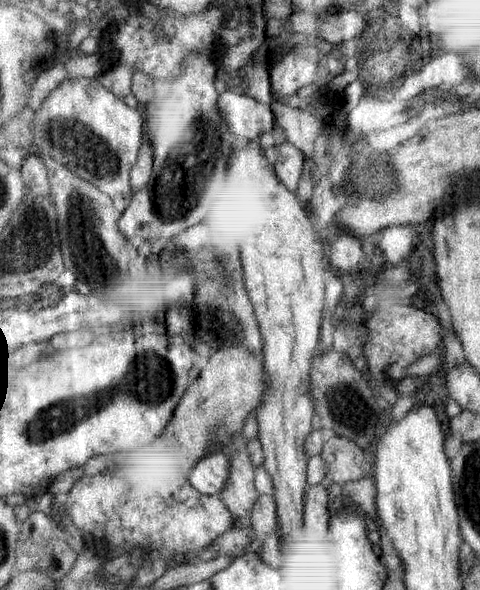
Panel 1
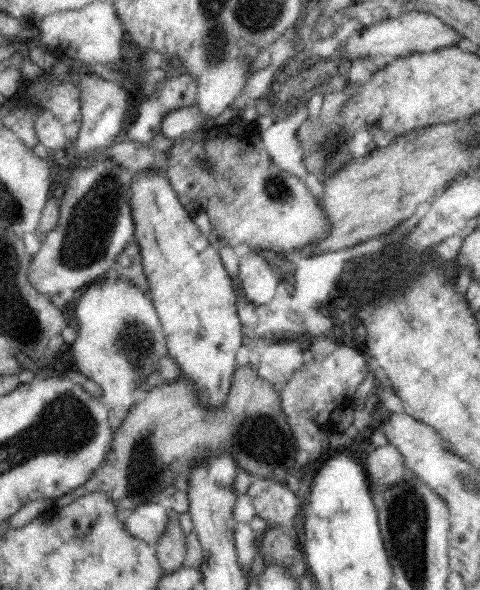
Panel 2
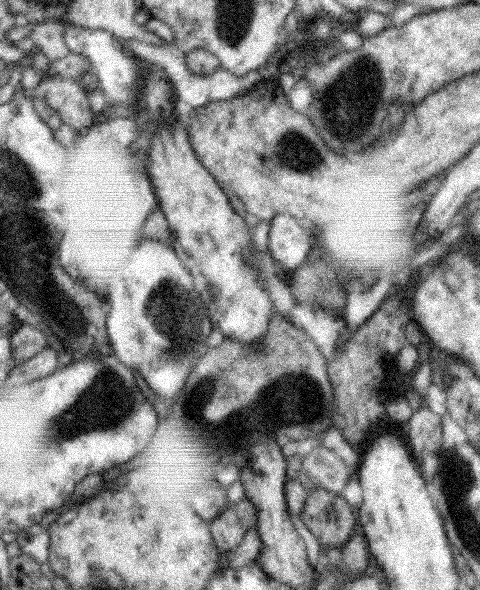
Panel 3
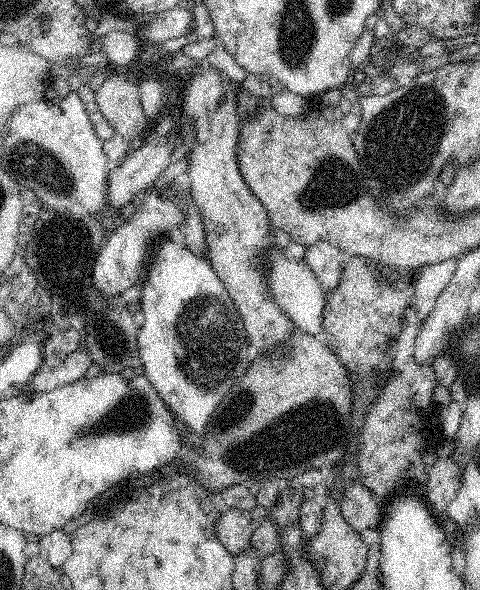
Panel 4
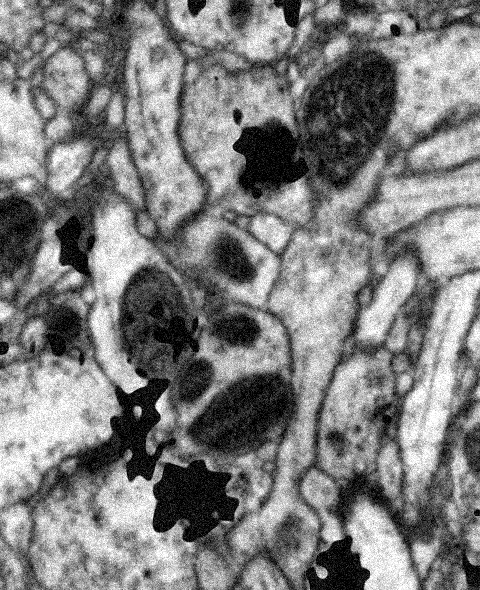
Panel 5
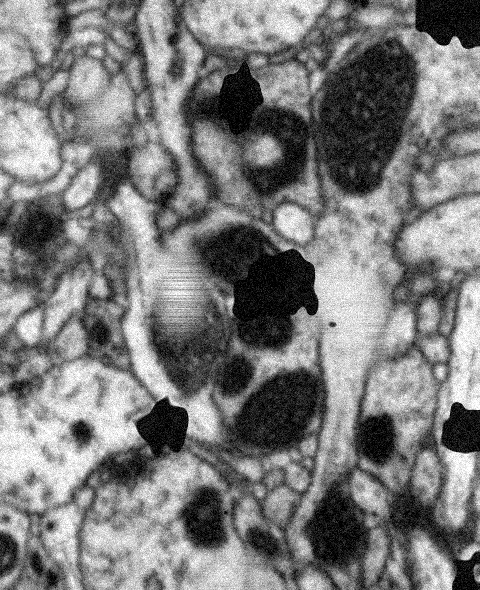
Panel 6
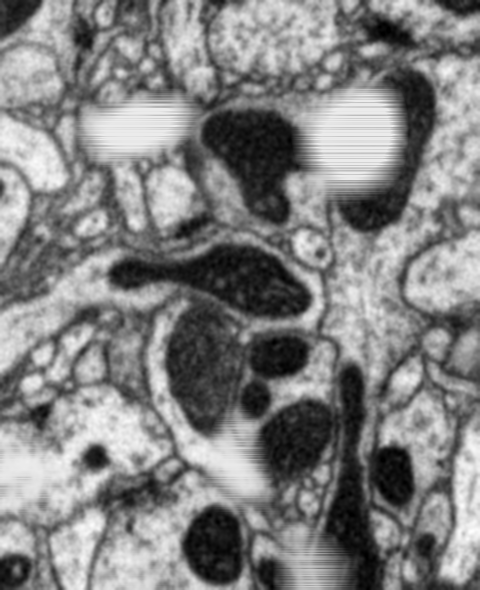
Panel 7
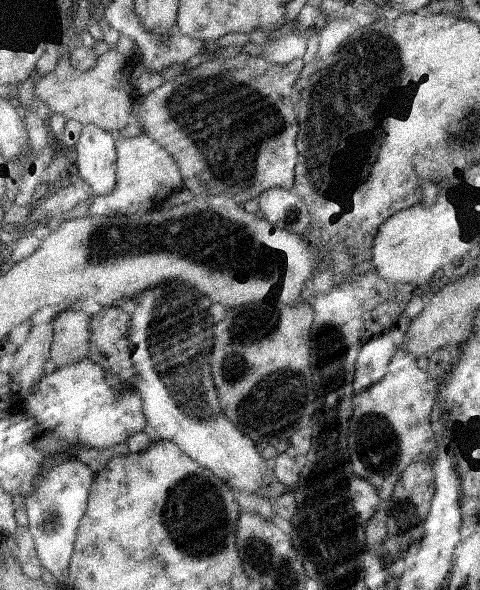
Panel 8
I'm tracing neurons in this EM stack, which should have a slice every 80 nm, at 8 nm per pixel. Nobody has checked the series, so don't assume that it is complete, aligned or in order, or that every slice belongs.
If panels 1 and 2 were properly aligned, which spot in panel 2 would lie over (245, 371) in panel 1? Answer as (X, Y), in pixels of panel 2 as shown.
(165, 414)

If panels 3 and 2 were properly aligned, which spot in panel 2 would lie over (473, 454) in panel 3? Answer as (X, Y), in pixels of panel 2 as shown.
(426, 500)

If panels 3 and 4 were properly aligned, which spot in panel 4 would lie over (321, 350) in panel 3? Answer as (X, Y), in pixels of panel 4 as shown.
(351, 382)

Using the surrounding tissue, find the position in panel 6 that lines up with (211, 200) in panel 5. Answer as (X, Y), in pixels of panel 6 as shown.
(236, 199)

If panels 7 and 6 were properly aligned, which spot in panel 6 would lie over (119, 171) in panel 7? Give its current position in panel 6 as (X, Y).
(101, 147)

